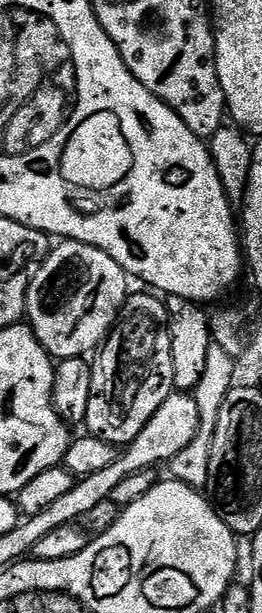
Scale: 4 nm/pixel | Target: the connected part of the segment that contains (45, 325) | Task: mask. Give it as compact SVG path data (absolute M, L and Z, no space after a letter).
M64 240L57 244L60 245L57 248L55 245L43 264L31 273L26 320L49 356L60 360L69 360L75 356L87 357L99 349L108 333L112 331L116 317L128 301L130 277L122 266L118 266L118 262L114 262L114 258L110 258L110 254L94 246L77 240Z

